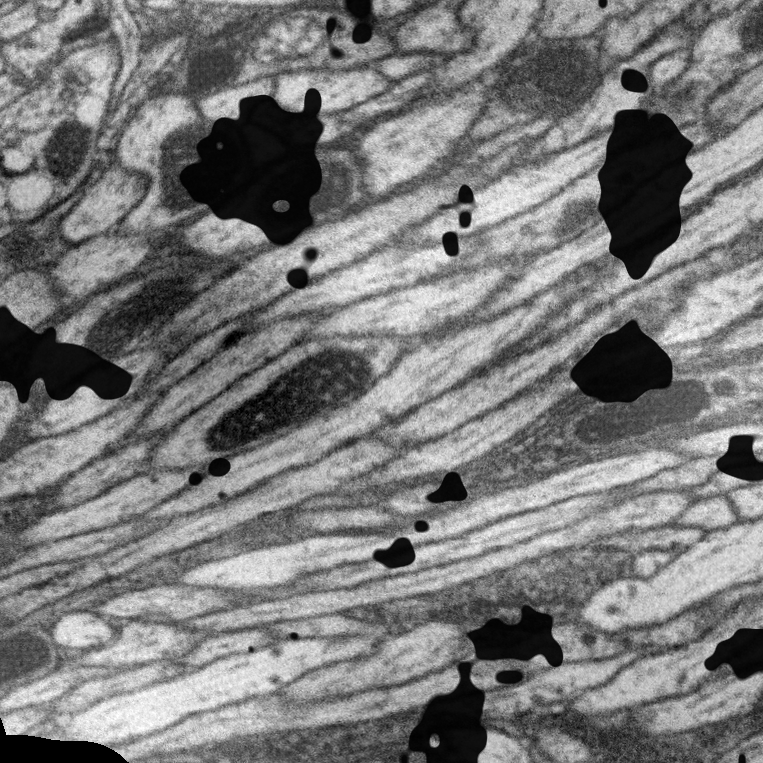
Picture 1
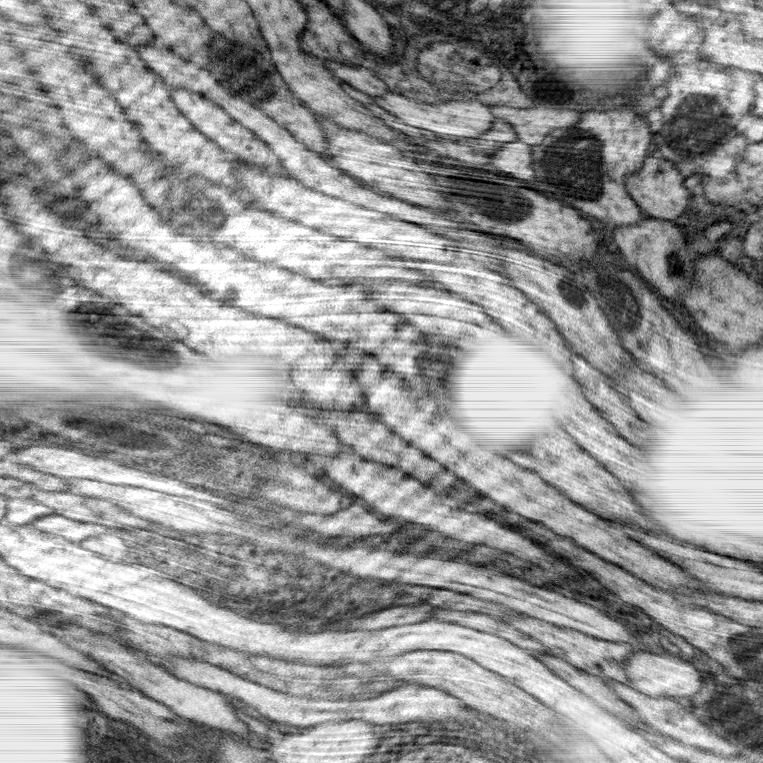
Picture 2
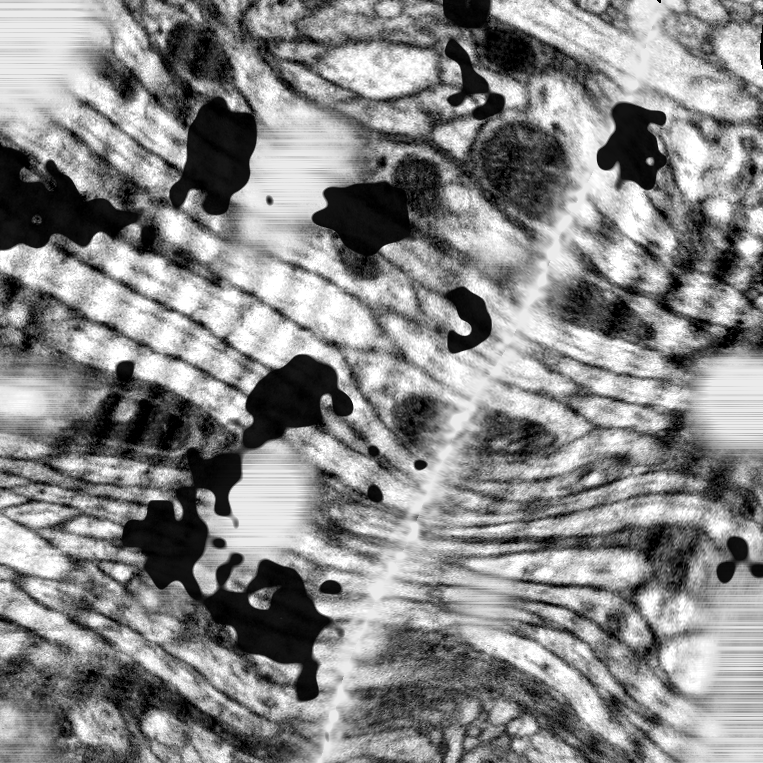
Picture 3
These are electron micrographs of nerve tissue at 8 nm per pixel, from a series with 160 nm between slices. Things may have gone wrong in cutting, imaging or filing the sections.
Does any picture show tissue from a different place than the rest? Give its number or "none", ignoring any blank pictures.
none

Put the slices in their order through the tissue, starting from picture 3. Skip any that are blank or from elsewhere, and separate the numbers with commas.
3, 1, 2

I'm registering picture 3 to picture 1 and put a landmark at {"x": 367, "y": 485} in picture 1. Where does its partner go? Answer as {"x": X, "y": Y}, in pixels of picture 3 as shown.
{"x": 378, "y": 512}

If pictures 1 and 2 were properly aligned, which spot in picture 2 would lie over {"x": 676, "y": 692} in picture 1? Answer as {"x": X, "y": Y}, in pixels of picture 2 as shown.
{"x": 69, "y": 650}

